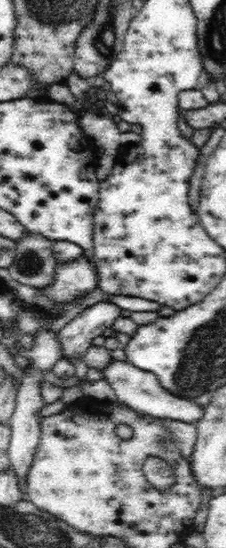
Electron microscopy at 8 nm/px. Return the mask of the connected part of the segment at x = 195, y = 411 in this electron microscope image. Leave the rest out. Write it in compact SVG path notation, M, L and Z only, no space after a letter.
M111 359L111 363L101 373L103 379L114 389L118 401L139 414L161 420L183 421L193 425L203 418L204 408L201 405L194 400L175 397L175 395L163 389L163 386L159 385L156 375L150 371L139 369L127 361Z

